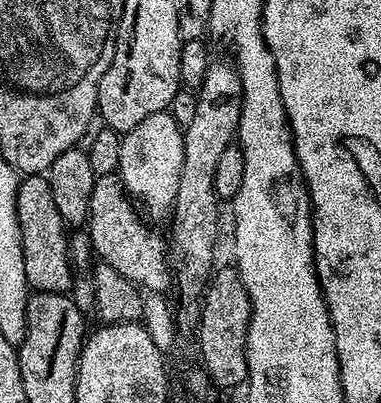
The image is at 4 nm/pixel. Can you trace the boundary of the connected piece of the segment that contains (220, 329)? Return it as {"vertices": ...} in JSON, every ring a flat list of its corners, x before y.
{"vertices":[[217,266,204,288,200,304,200,359,202,370,213,384,220,387,236,387,248,382,248,358,246,357,246,337,248,323,252,319,252,302,242,285,242,277,235,266]]}

